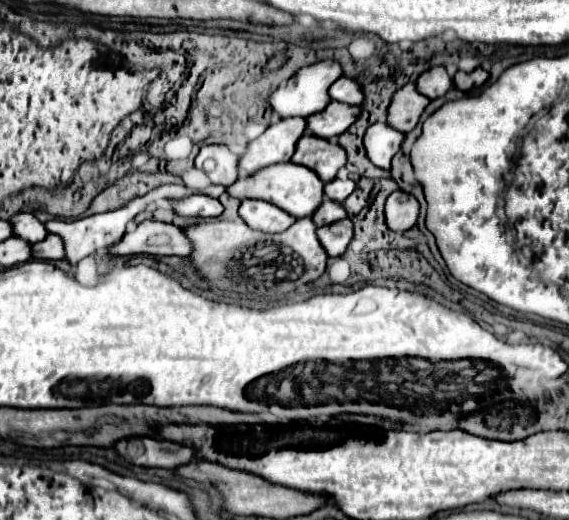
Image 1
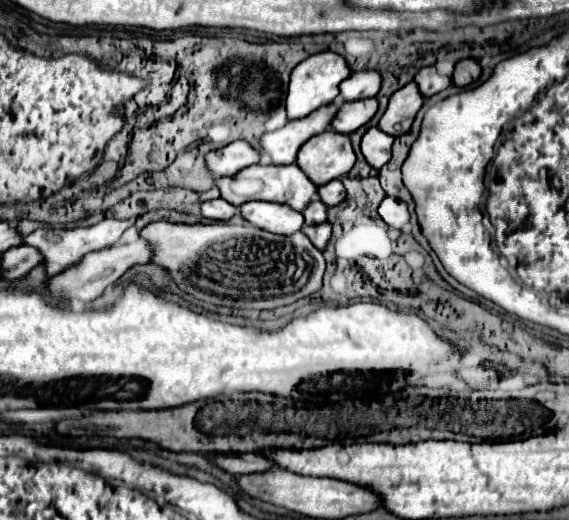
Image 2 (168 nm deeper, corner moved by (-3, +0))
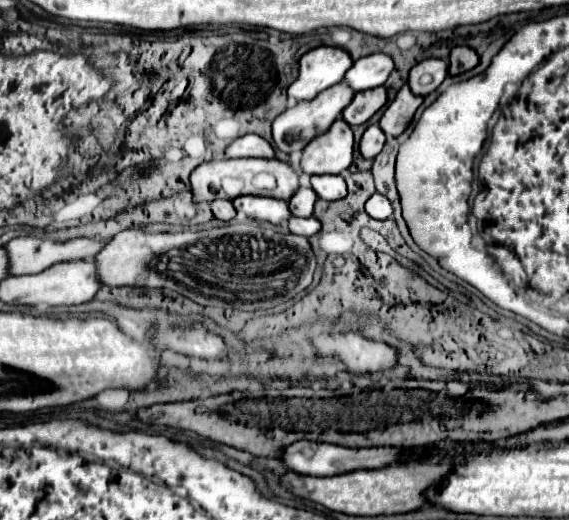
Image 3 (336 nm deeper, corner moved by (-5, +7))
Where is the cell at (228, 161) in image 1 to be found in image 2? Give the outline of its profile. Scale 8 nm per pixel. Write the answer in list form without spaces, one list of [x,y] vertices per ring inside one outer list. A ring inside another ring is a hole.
[[[245,140],[231,142],[229,146],[207,154],[207,166],[215,174],[215,178],[233,176],[241,168],[247,168],[257,162],[259,162],[259,152]]]

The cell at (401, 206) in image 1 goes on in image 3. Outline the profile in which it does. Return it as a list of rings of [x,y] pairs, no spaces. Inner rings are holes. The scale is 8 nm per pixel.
[[[375,193],[367,203],[365,203],[365,211],[373,217],[373,219],[389,219],[393,215],[393,207],[391,201],[385,195]]]

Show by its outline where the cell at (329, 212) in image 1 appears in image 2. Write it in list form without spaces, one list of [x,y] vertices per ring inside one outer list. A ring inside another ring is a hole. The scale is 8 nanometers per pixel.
[[[315,196],[309,206],[303,210],[305,216],[305,224],[321,224],[327,220],[327,206],[323,202],[319,202],[319,198]]]

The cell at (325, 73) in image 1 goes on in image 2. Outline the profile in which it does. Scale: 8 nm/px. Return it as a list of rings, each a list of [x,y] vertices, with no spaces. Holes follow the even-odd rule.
[[[319,52],[319,54],[305,58],[303,62],[299,62],[293,68],[291,82],[289,82],[289,94],[287,94],[287,116],[289,116],[289,120],[305,118],[313,110],[317,110],[325,104],[331,104],[339,94],[339,84],[345,78],[349,78],[349,74],[351,74],[351,70],[345,62],[345,58],[335,54],[335,52]]]

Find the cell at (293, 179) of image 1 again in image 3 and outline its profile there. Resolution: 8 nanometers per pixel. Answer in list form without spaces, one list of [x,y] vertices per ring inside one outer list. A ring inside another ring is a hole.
[[[221,159],[221,161],[209,161],[201,163],[191,173],[191,187],[197,201],[213,201],[213,199],[229,199],[241,195],[265,195],[265,197],[277,197],[283,201],[289,201],[295,191],[299,189],[299,175],[297,171],[279,159]]]

